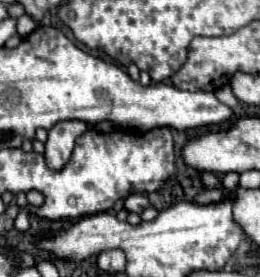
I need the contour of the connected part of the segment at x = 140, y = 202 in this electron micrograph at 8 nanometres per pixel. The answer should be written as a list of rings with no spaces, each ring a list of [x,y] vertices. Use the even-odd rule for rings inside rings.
[[[131,193],[127,199],[125,199],[125,209],[127,211],[133,211],[133,213],[141,213],[143,209],[149,207],[149,200],[147,196],[142,193]]]

